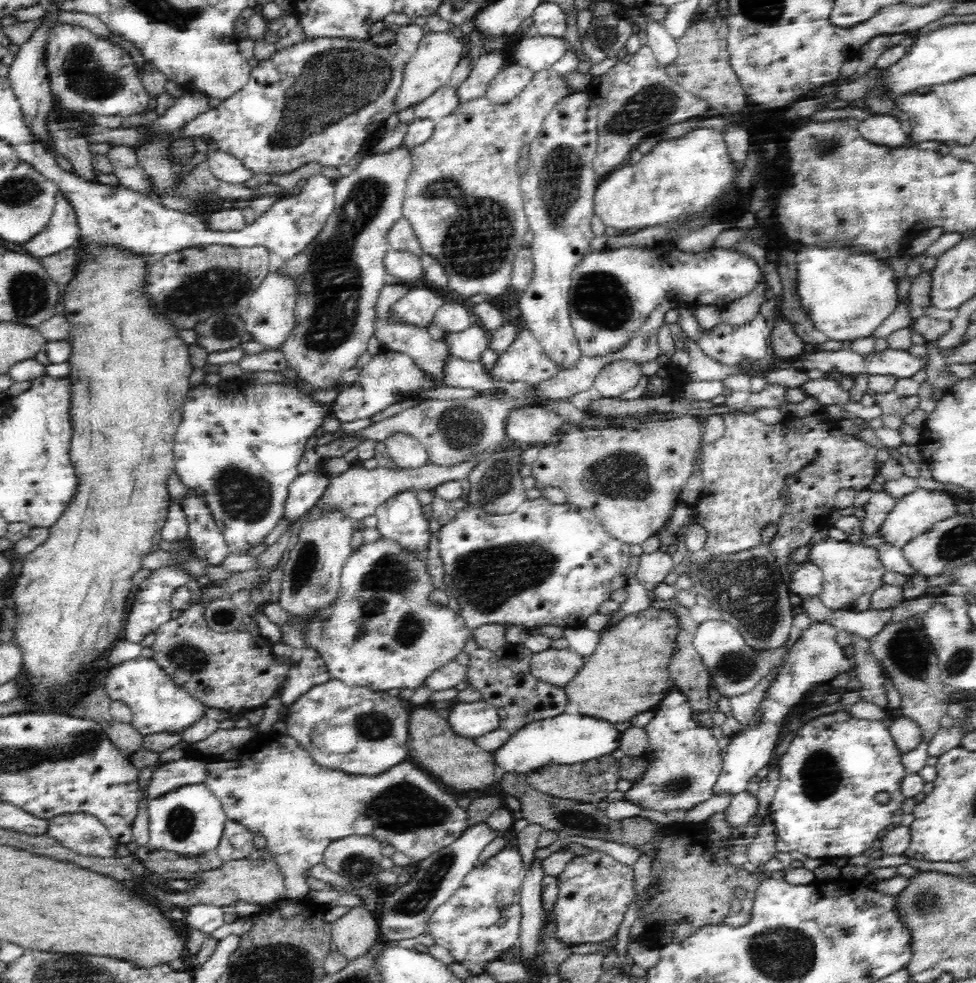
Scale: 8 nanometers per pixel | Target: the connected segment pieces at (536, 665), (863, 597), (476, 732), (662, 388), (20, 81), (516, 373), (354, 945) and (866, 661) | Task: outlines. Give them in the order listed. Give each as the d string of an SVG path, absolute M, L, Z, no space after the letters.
M549 650L534 653L531 659L531 673L542 682L555 683L560 688L580 673L582 666L586 664L584 657L576 651Z
M827 537L812 545L807 558L822 569L824 583L819 600L827 608L848 612L870 610L872 594L883 586L882 575L886 572L885 566L880 562L878 548L848 540L838 542Z
M482 699L456 703L449 709L449 715L447 722L453 733L472 740L499 729L501 722L496 708Z
M670 362L667 366L668 376L660 377L658 375L649 376L648 379L648 390L644 397L662 397L670 396L672 398L680 398L685 385L688 380L691 380L690 375Z
M62 9L47 10L32 36L19 45L19 50L9 66L8 76L18 105L21 106L22 121L25 122L26 129L34 135L34 139L40 145L44 145L50 153L54 153L54 157L57 157L58 153L56 152L55 140L52 140L52 134L48 131L46 116L48 116L50 110L55 108L55 103L53 102L52 93L49 92L48 69L45 68L43 46L45 45L45 35L48 34L50 27L56 26L58 23L56 22L56 16L60 16L60 14L62 14Z
M531 329L519 331L515 341L498 357L497 363L489 369L494 381L524 382L538 385L552 378L559 366L548 358Z
M364 905L350 910L333 922L331 940L348 961L368 952L380 935L378 919Z
M854 635L851 646L855 651L853 658L856 659L856 670L858 671L855 679L861 684L859 690L861 700L872 702L886 710L888 701L884 689L885 676L871 652L870 640Z

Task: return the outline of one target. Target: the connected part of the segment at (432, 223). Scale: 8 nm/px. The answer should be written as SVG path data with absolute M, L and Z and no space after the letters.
M553 69L540 70L536 72L528 86L524 87L518 95L510 102L504 105L492 103L488 98L480 97L472 102L460 104L457 110L446 118L442 118L433 128L432 137L424 142L421 146L416 146L409 150L411 153L412 171L410 172L407 181L407 191L403 202L402 217L406 218L414 229L414 234L418 238L418 243L421 247L421 252L434 257L442 266L446 275L448 275L448 286L452 290L456 290L460 296L474 296L474 294L482 294L482 296L498 296L511 286L511 276L513 272L513 262L516 254L527 244L524 241L524 236L529 230L528 219L524 210L524 203L521 196L521 176L518 172L518 160L521 157L521 150L526 145L530 145L532 140L541 132L544 120L548 114L555 110L556 106L562 101L565 96L568 96L573 90L570 89L567 79Z

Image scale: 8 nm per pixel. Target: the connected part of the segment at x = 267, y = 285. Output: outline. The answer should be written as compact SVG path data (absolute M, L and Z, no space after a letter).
M280 272L267 274L249 298L245 330L252 335L252 341L256 341L256 344L260 344L265 350L273 352L281 348L297 323L295 306L298 293L293 280L288 276L280 276Z

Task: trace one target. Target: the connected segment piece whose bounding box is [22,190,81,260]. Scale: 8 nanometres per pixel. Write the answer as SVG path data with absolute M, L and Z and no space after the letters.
M57 190L56 204L53 207L50 222L44 227L44 230L32 238L32 241L22 245L22 248L28 250L28 255L40 260L80 245L79 230L74 207L64 193Z

